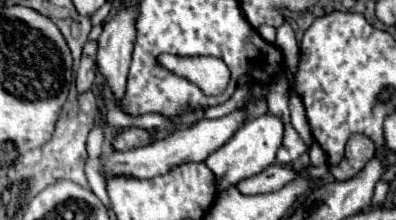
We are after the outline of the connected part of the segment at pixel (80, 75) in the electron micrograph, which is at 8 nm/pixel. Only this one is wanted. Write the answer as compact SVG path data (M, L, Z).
M81 57L81 63L79 63L79 69L77 69L77 81L75 81L79 95L91 89L95 73L97 73L95 61L91 57Z

